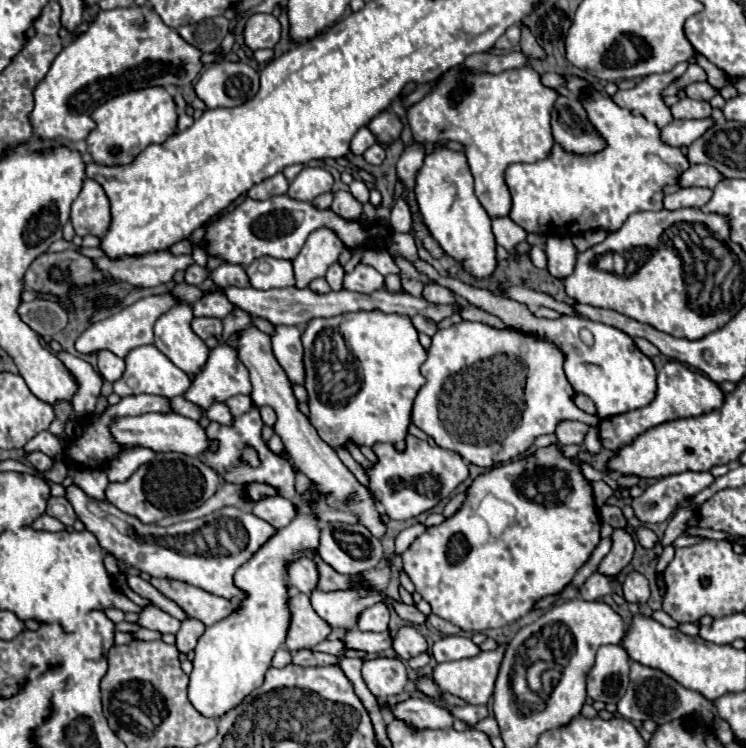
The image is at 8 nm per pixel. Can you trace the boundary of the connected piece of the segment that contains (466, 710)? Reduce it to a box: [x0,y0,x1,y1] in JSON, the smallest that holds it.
[450,704,488,726]

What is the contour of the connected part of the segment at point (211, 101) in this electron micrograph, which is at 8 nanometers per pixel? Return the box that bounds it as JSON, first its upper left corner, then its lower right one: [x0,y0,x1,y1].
[194,62,258,108]

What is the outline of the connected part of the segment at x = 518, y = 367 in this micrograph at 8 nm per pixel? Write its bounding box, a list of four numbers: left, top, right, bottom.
[412,320,598,468]

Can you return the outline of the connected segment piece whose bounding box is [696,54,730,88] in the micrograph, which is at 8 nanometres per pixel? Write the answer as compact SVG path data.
M696 54L696 63L704 69L707 75L707 81L714 86L714 88L724 88L726 84L730 84L730 78L712 62L708 62L704 56Z

